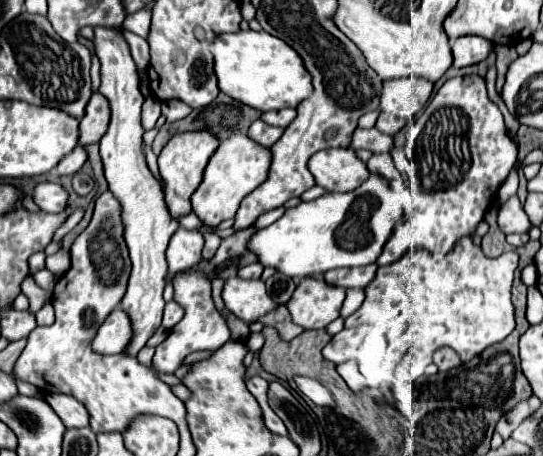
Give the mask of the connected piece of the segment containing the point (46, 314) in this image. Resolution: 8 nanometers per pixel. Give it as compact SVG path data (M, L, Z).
M45 303L45 307L42 307L36 313L36 321L38 326L50 326L55 321L55 313L53 313L53 305L51 303Z

